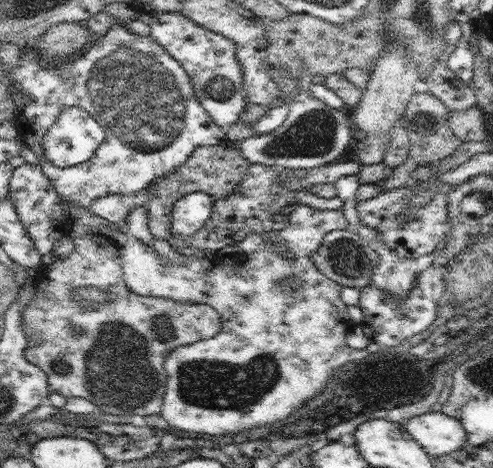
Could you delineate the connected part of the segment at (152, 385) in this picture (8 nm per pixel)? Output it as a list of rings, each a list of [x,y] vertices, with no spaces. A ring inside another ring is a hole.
[[[92,232],[91,235],[76,237],[73,241],[75,244],[74,252],[68,253],[65,256],[55,256],[54,264],[51,266],[42,264],[40,267],[39,277],[36,278],[35,283],[37,293],[33,296],[33,298],[31,298],[31,301],[22,311],[23,329],[25,330],[27,339],[29,340],[27,342],[27,347],[25,348],[26,360],[36,366],[39,366],[46,373],[51,391],[65,397],[86,398],[95,404],[97,412],[104,412],[106,415],[135,416],[136,414],[142,414],[144,417],[158,415],[160,413],[160,407],[162,406],[163,396],[167,387],[165,360],[168,353],[176,347],[182,345],[188,345],[200,340],[214,338],[216,334],[221,331],[221,318],[219,317],[217,310],[214,310],[212,306],[204,304],[203,302],[180,302],[178,300],[172,300],[171,298],[140,296],[139,294],[132,292],[128,286],[126,286],[125,280],[123,279],[123,262],[121,261],[118,252],[117,243],[108,235],[108,233]],[[80,287],[96,287],[97,289],[100,289],[102,294],[107,294],[107,304],[100,304],[100,307],[84,307],[81,306],[81,304],[77,304],[75,300],[73,300],[73,292]],[[74,327],[80,329],[83,334],[81,334],[81,336],[73,334]]]

